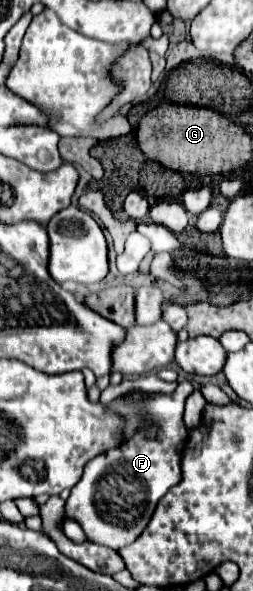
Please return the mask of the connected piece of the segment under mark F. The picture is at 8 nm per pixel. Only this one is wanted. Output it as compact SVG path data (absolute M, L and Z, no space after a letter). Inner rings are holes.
M182 381L172 395L150 395L146 401L148 423L138 429L124 447L102 453L86 463L80 483L72 487L64 505L64 519L78 521L92 543L102 543L114 551L130 545L136 535L146 529L160 497L164 497L172 485L180 483L180 451L186 437L182 413L184 401L192 391L192 383Z

